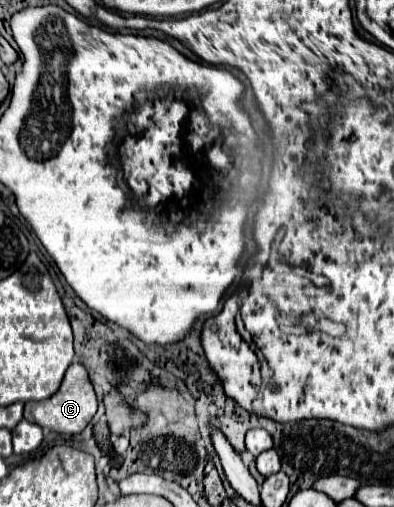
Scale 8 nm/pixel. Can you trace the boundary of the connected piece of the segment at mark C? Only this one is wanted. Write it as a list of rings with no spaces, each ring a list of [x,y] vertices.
[[[72,362],[64,380],[62,380],[62,386],[58,388],[58,392],[52,398],[42,400],[42,402],[26,402],[24,418],[28,422],[34,422],[34,424],[48,428],[52,432],[58,432],[58,434],[78,434],[94,418],[96,406],[98,406],[96,394],[94,394],[92,382],[88,378],[88,370],[80,362]]]

